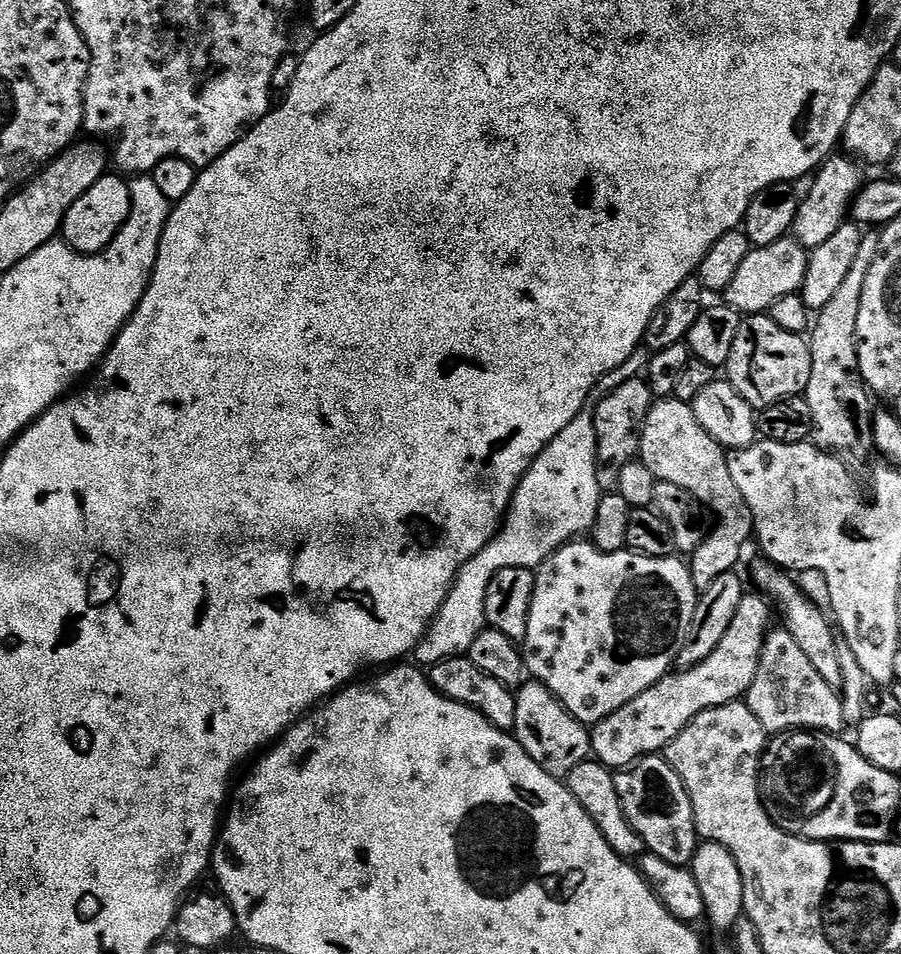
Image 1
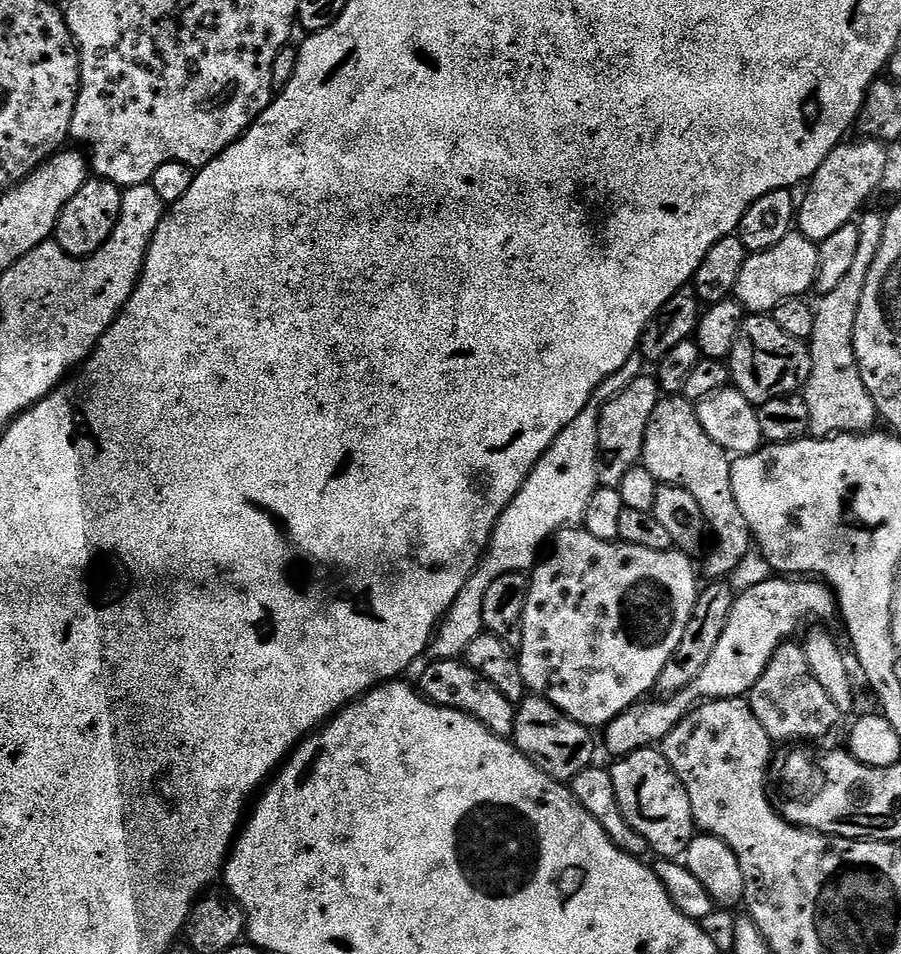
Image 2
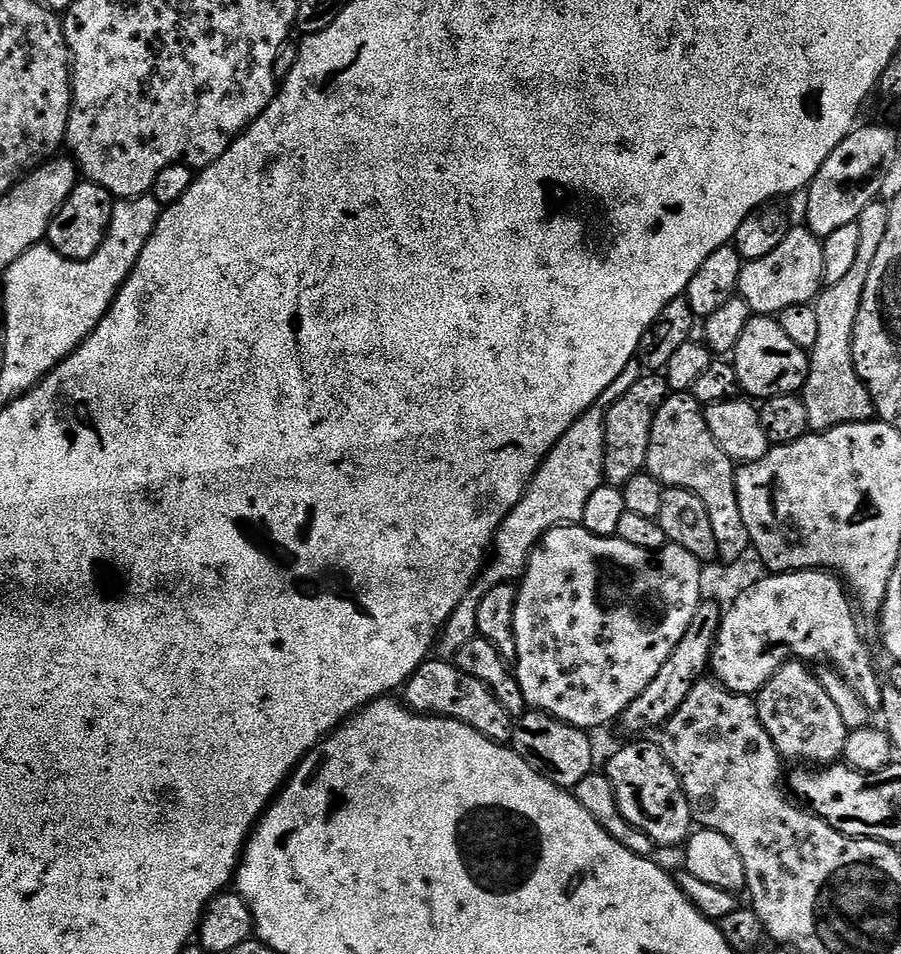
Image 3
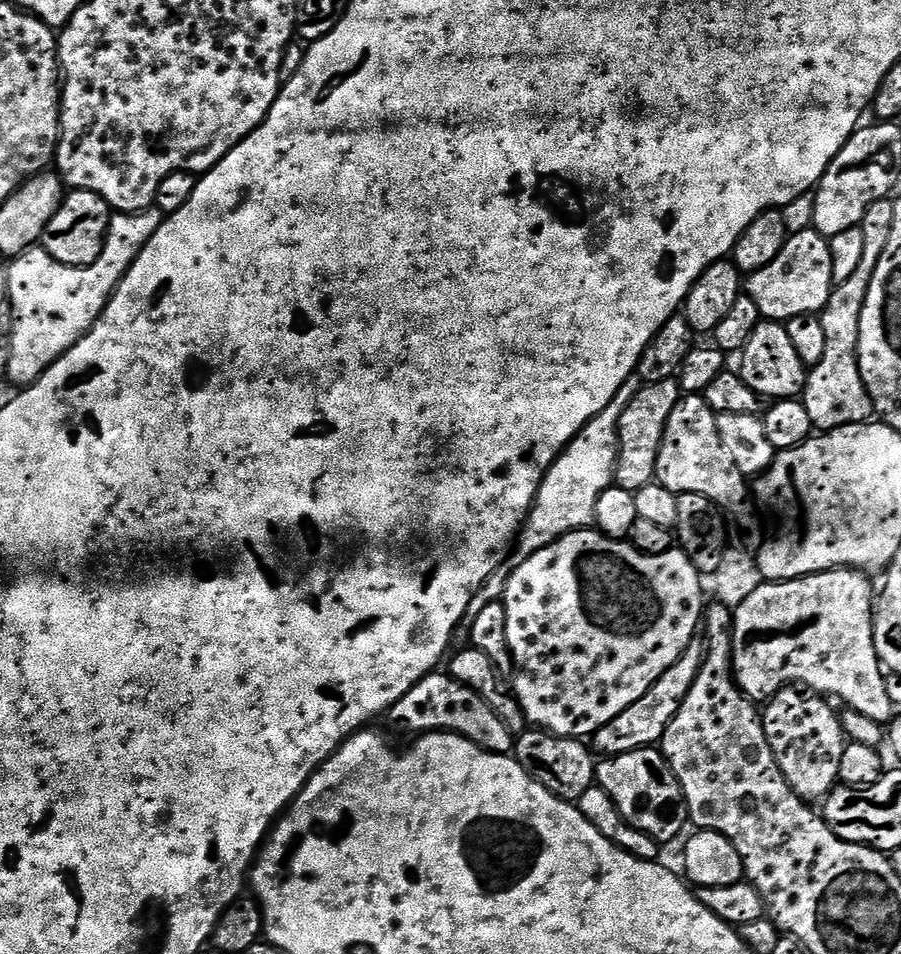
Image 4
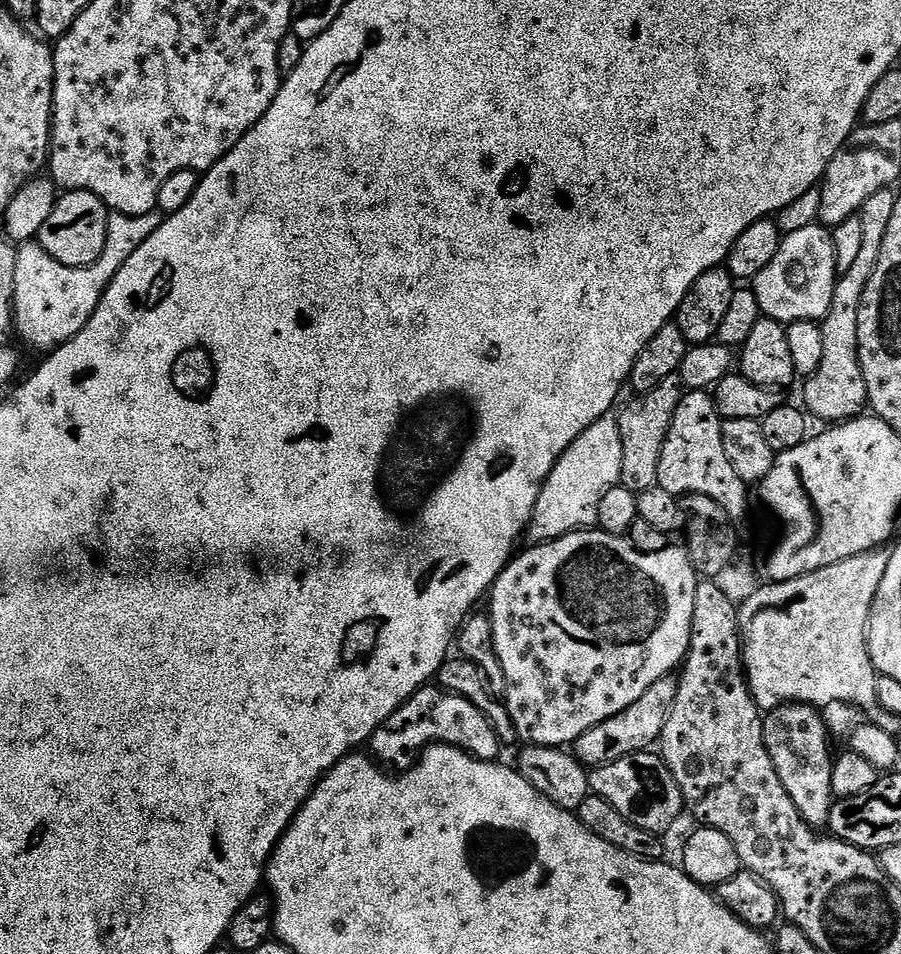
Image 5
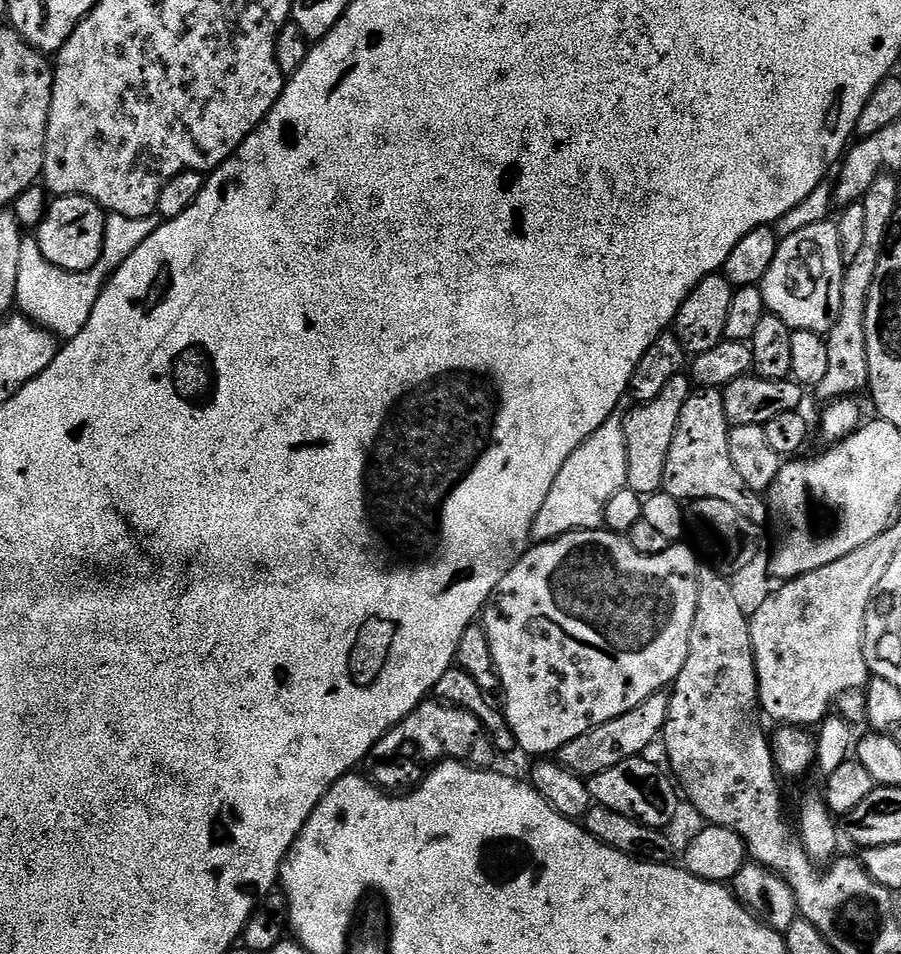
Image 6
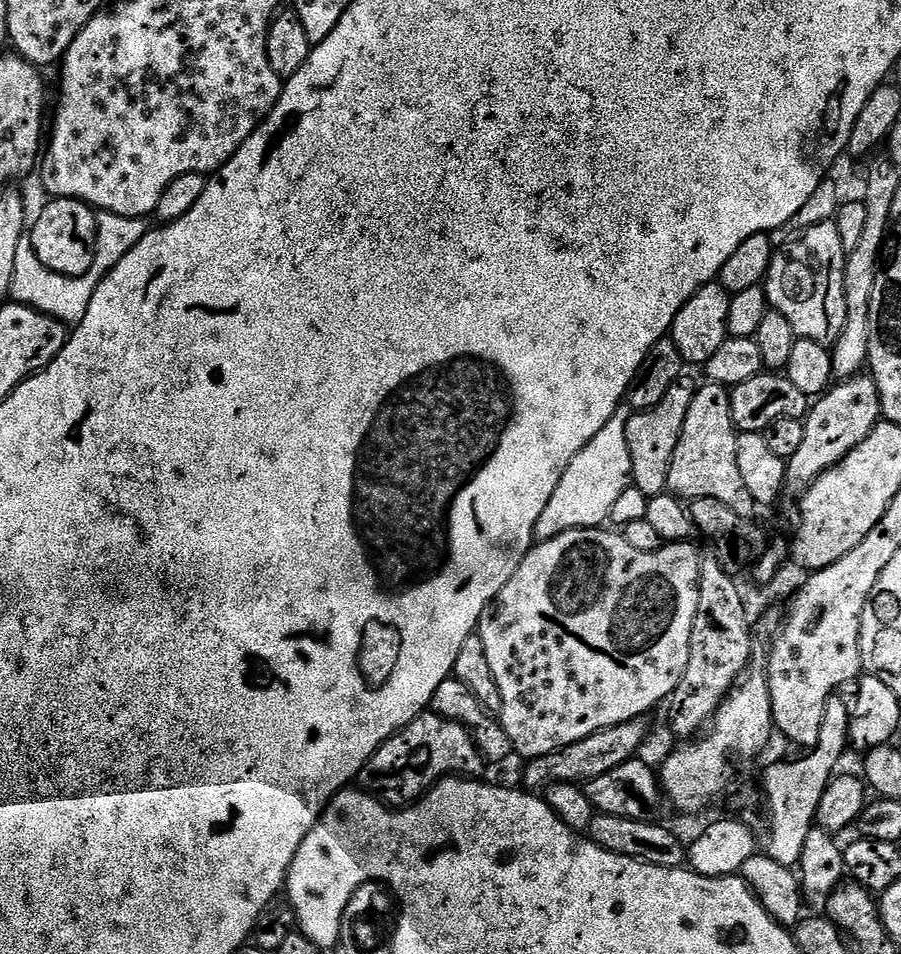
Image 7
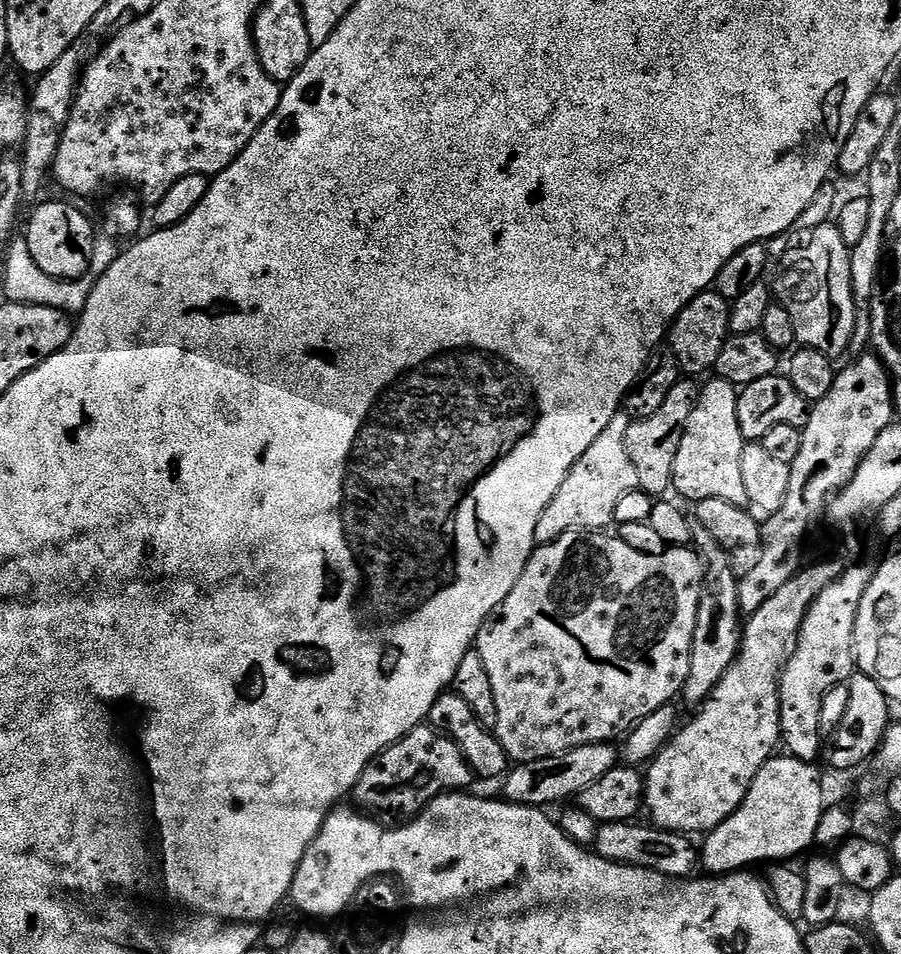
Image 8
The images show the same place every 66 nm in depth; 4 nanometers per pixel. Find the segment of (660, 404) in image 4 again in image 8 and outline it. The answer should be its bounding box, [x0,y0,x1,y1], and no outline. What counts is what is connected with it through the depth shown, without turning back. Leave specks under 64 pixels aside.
[626,378,702,498]

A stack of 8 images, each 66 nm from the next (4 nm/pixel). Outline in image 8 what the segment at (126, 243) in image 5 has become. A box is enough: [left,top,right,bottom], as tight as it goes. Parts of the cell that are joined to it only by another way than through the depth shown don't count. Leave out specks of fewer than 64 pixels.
[6,234,122,314]

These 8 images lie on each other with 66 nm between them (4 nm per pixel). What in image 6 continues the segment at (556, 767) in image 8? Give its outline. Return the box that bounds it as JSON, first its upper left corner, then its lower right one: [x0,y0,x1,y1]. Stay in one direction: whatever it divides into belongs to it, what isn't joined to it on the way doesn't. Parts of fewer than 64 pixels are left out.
[558,691,670,778]

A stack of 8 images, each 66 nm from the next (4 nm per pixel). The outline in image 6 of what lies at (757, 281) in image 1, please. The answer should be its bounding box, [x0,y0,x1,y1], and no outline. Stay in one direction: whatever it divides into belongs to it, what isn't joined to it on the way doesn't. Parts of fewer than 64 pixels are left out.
[758,219,846,334]

